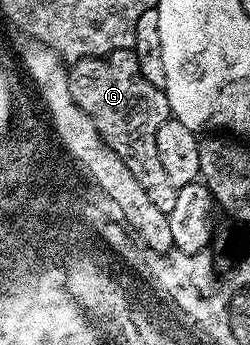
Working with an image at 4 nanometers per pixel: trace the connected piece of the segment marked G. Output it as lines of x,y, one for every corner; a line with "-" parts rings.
131,49
96,55
94,59
78,59
68,72
75,105
88,113
97,134
121,158
123,165
127,165
135,181
147,189
147,197
155,201
158,209
168,213
175,205
178,188
171,185
159,162
159,149
155,149
155,133
159,133
159,125
171,117
164,90
143,77
137,55

